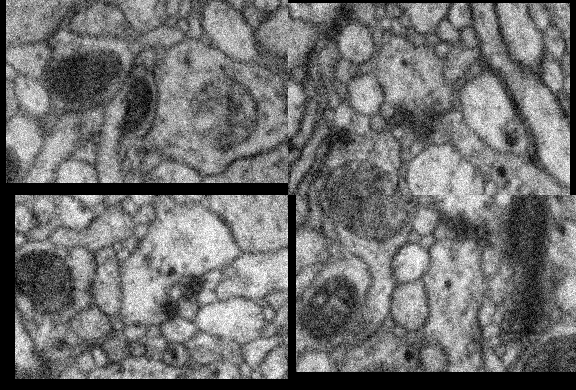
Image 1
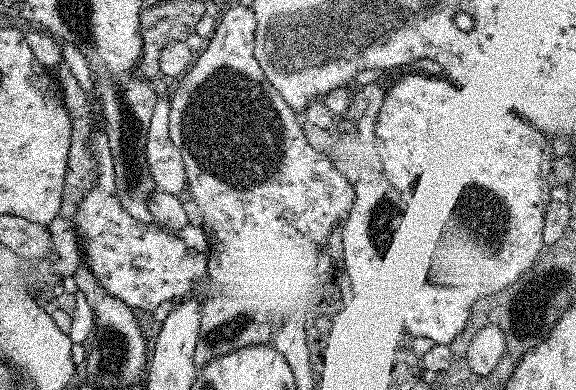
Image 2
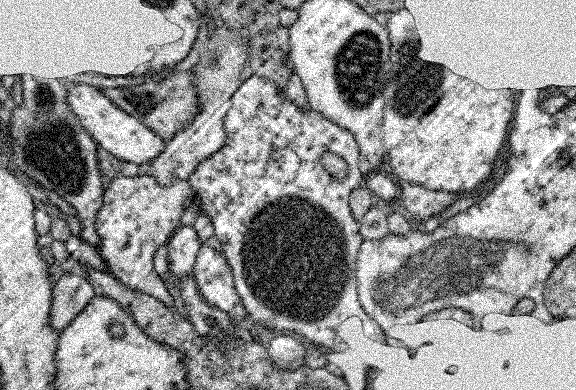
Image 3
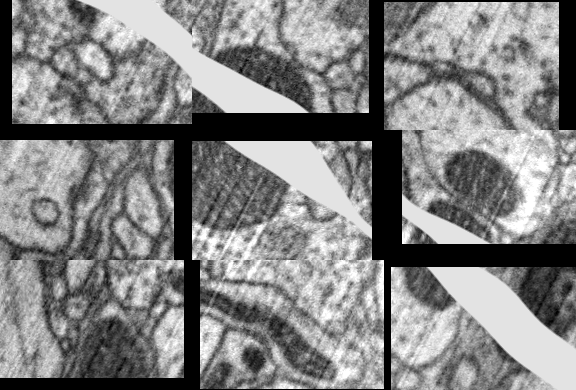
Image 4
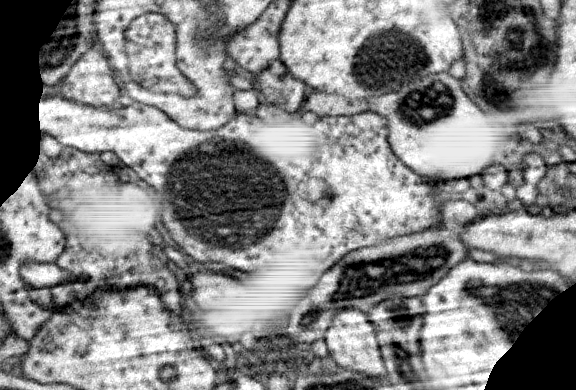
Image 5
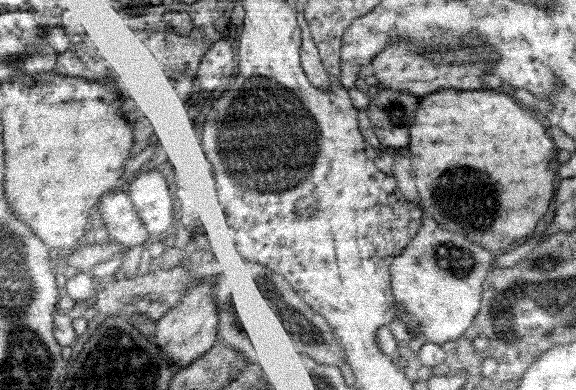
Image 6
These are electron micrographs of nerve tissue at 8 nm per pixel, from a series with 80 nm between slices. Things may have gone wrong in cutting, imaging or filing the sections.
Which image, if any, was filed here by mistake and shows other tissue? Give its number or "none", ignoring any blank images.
1

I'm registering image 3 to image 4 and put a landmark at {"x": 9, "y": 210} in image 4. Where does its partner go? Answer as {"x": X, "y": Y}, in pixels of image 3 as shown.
{"x": 90, "y": 352}

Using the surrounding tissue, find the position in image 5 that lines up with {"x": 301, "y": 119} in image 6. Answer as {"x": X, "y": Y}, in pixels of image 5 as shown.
{"x": 230, "y": 159}

